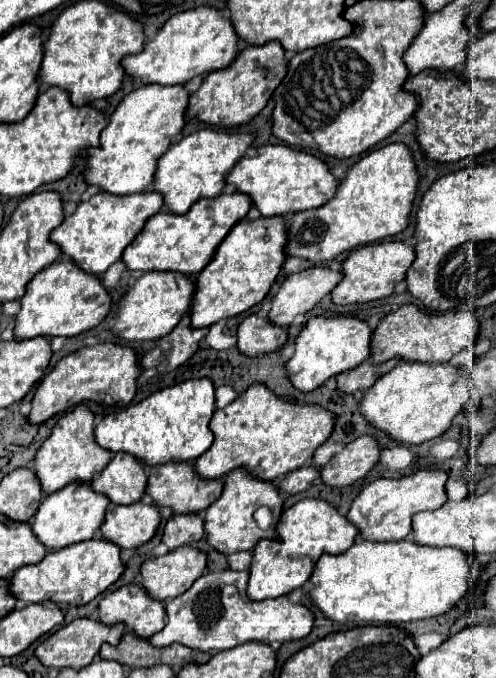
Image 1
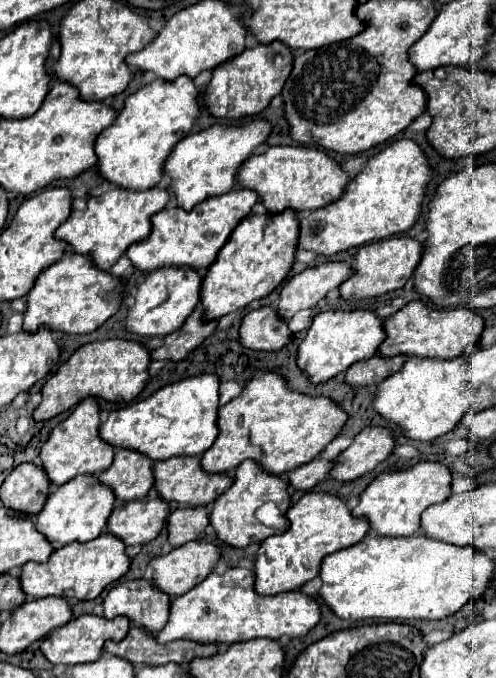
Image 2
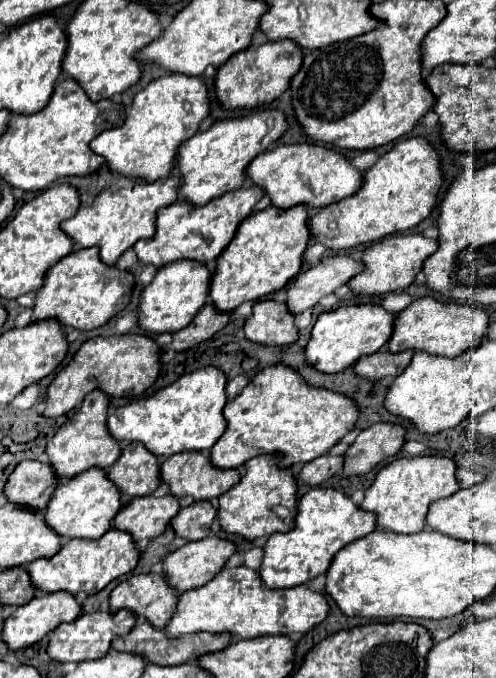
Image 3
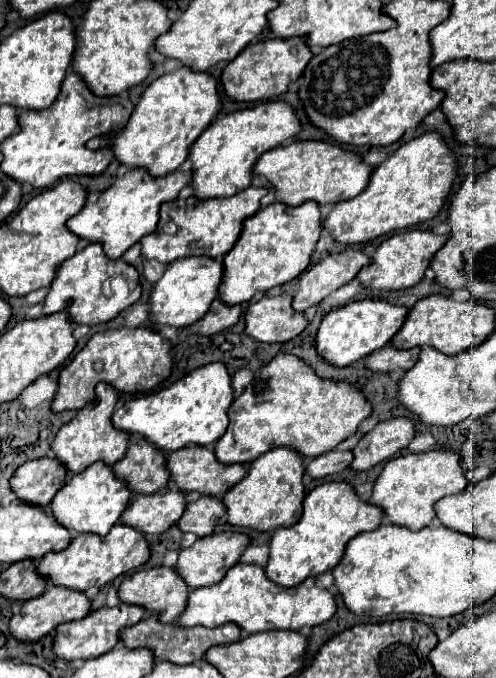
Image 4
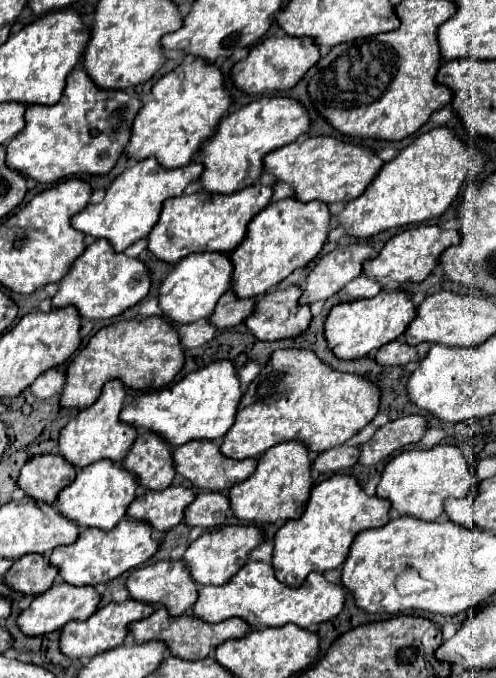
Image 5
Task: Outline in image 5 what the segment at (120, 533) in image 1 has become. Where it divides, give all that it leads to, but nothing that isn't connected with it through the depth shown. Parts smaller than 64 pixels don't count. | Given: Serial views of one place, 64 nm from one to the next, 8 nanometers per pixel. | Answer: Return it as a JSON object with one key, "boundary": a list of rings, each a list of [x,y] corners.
{"boundary":[[[168,486],[166,490],[142,490],[128,506],[126,516],[138,522],[148,522],[154,530],[166,532],[182,522],[186,506],[194,500],[192,488]]]}

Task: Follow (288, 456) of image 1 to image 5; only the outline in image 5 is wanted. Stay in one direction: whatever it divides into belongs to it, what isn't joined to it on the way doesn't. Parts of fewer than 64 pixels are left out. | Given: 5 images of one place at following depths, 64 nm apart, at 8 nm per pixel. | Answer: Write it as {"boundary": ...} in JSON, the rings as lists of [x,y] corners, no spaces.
{"boundary":[[[276,350],[270,358],[270,362],[260,370],[260,374],[252,380],[248,390],[244,392],[238,410],[236,420],[232,428],[226,432],[224,442],[220,446],[222,456],[244,460],[244,458],[258,458],[268,448],[280,444],[298,440],[302,442],[310,452],[320,454],[334,446],[342,446],[346,440],[350,440],[358,430],[362,430],[378,412],[380,406],[380,392],[376,384],[356,376],[356,374],[342,374],[326,366],[322,360],[316,358],[310,350]]]}

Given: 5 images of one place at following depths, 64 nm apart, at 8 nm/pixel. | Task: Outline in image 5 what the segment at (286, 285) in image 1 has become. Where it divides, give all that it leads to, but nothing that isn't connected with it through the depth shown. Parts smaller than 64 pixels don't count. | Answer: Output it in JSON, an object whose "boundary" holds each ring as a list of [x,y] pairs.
{"boundary":[[[368,242],[350,244],[346,248],[336,248],[320,258],[320,262],[310,270],[298,304],[312,304],[316,300],[326,300],[336,294],[342,286],[362,274],[362,264],[374,258],[378,252]]]}

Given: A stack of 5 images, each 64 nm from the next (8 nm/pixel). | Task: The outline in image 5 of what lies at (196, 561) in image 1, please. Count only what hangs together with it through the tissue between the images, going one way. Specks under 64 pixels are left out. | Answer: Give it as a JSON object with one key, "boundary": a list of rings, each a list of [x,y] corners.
{"boundary":[[[224,526],[214,532],[204,532],[196,542],[192,542],[188,546],[182,560],[184,560],[186,568],[190,570],[190,576],[196,584],[220,586],[220,584],[226,584],[226,580],[230,580],[230,576],[234,572],[238,572],[238,568],[242,568],[242,564],[248,560],[250,550],[256,548],[260,542],[264,542],[264,532],[260,528]]]}

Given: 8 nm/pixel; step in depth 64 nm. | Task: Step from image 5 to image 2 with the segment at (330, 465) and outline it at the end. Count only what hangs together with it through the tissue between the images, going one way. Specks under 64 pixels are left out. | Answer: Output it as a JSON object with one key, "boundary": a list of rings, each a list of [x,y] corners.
{"boundary":[[[314,458],[312,462],[304,464],[302,468],[296,468],[294,472],[286,474],[288,484],[296,490],[310,490],[314,484],[318,484],[326,478],[326,472],[330,472],[330,464],[332,462],[328,462],[328,460]]]}

